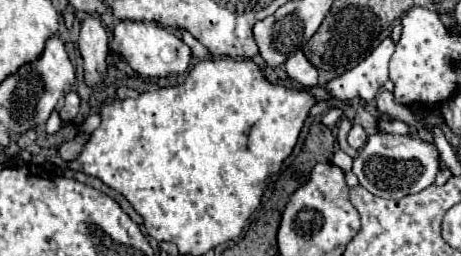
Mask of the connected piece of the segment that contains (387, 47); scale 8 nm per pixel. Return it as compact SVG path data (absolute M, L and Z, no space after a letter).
M385 38L361 64L329 80L325 84L327 94L335 100L351 100L355 96L363 98L365 102L373 100L379 88L389 80L389 60L393 50L393 40Z

